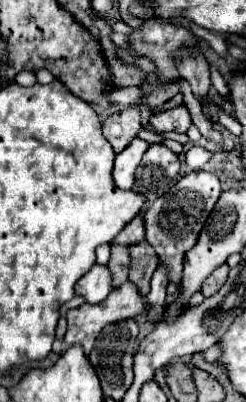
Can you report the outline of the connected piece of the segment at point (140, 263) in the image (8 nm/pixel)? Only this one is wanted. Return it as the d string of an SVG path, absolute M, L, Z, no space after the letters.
M146 241L130 245L128 249L130 249L130 257L132 257L128 279L138 287L140 295L148 295L150 277L158 267L158 255L154 253L154 249Z

